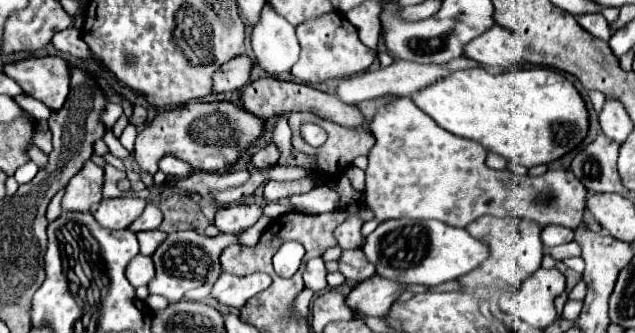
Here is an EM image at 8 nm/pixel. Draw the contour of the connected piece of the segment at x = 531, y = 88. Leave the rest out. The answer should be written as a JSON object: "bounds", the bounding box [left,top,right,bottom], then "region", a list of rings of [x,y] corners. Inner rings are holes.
{"bounds":[411,68,589,168],"region":[[[485,68],[457,74],[419,90],[411,100],[447,132],[479,142],[485,150],[515,160],[525,168],[551,164],[575,150],[589,132],[589,112],[583,96],[555,68],[515,68],[489,74]]]}

